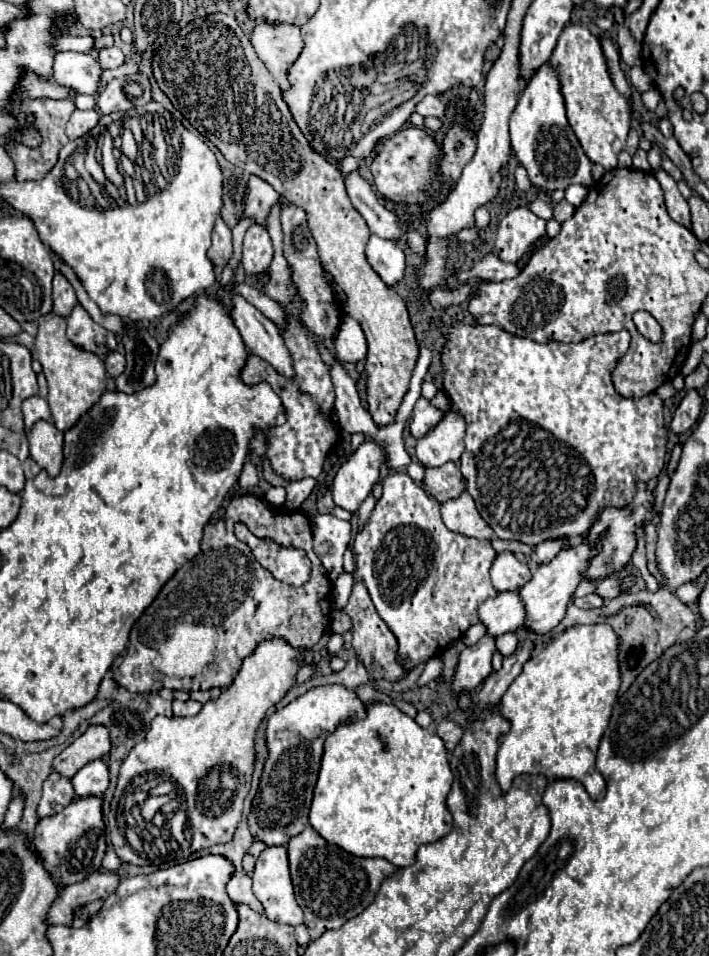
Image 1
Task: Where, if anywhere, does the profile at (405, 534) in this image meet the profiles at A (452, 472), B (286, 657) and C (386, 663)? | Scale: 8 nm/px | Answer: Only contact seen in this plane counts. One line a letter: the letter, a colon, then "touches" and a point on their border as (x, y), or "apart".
A: touches (431, 494)
B: apart
C: touches (384, 622)

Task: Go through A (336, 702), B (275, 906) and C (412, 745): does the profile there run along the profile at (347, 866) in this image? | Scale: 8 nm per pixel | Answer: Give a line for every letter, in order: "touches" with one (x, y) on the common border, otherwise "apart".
A: touches (297, 834)
B: touches (292, 885)
C: touches (350, 852)

